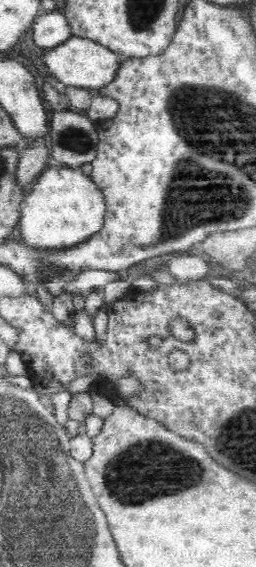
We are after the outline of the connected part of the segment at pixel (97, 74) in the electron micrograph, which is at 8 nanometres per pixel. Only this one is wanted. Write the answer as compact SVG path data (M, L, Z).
M71 36L61 46L53 47L52 51L42 51L40 60L43 60L43 66L59 82L63 82L66 87L75 86L78 88L89 89L93 92L107 86L116 78L124 59L117 53L112 52L110 48L103 47L97 42Z

